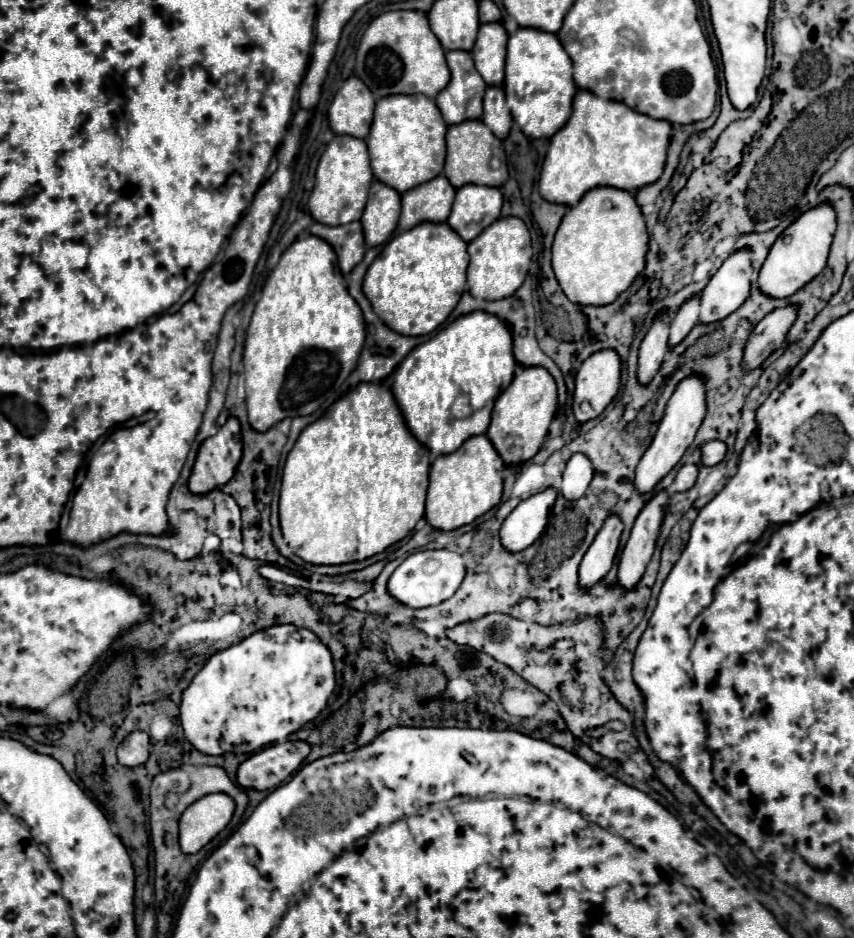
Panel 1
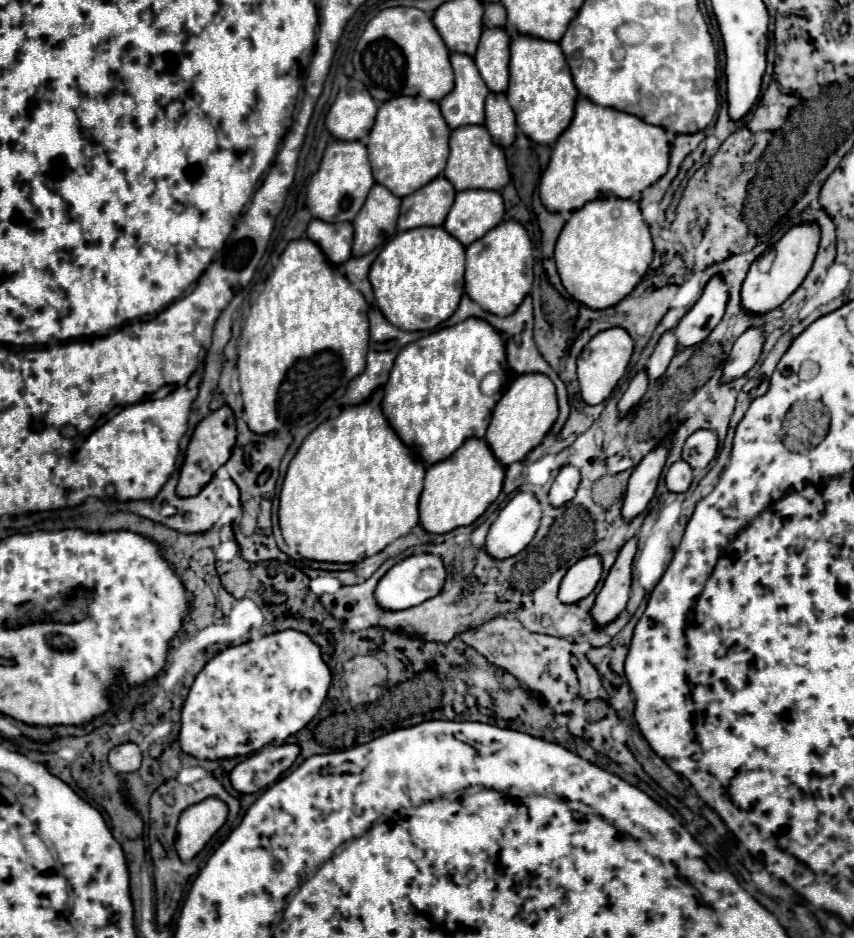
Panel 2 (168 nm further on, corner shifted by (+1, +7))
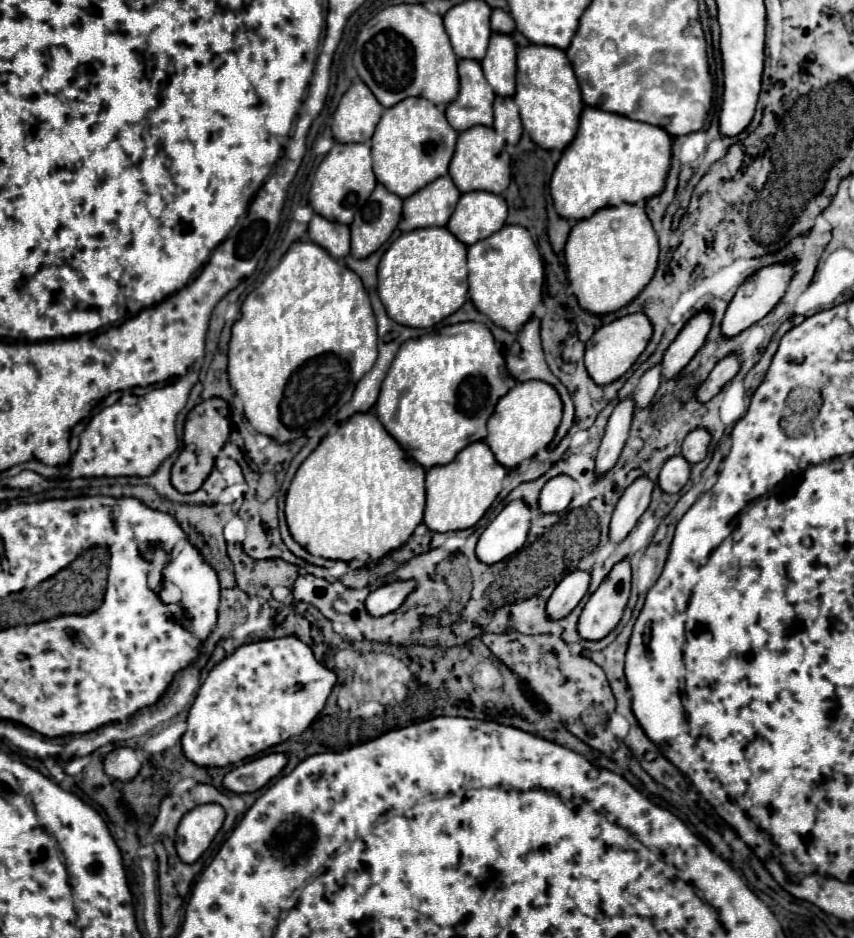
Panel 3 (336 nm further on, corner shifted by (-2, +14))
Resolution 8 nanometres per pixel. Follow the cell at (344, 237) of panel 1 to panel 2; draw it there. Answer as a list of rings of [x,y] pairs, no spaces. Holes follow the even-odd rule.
[[[312,219],[308,223],[306,235],[334,265],[346,263],[352,257],[352,223],[324,223],[320,219]]]

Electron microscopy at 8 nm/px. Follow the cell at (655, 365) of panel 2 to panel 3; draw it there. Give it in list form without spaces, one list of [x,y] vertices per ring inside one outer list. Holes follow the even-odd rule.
[[[661,364],[649,368],[649,370],[641,376],[639,386],[637,386],[637,390],[633,392],[635,408],[645,408],[645,406],[653,400],[659,384],[661,384]]]

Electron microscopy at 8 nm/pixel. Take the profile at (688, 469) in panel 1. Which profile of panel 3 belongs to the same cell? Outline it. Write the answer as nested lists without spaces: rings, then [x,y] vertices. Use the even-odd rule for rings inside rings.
[[[673,456],[665,462],[665,466],[659,472],[659,486],[663,492],[679,492],[691,476],[691,464],[683,456]]]

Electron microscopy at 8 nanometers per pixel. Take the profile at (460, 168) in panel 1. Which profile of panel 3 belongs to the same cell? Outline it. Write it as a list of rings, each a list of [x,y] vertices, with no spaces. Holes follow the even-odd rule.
[[[473,126],[459,134],[453,160],[449,164],[449,176],[461,192],[485,190],[501,194],[511,182],[511,158],[505,152],[505,142],[489,126]]]

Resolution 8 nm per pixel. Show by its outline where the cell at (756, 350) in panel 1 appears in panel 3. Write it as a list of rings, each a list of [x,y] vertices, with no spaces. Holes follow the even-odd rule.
[[[731,352],[727,358],[719,360],[717,366],[713,368],[713,372],[709,374],[709,378],[699,386],[697,400],[699,402],[711,400],[727,382],[731,382],[737,376],[739,370],[741,370],[741,360],[739,360],[737,352]]]

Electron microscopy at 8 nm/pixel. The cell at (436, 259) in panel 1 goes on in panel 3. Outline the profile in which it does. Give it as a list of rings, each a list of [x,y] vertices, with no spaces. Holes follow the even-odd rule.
[[[417,228],[389,244],[379,262],[379,298],[395,322],[431,328],[457,312],[467,300],[467,246],[447,228]]]

